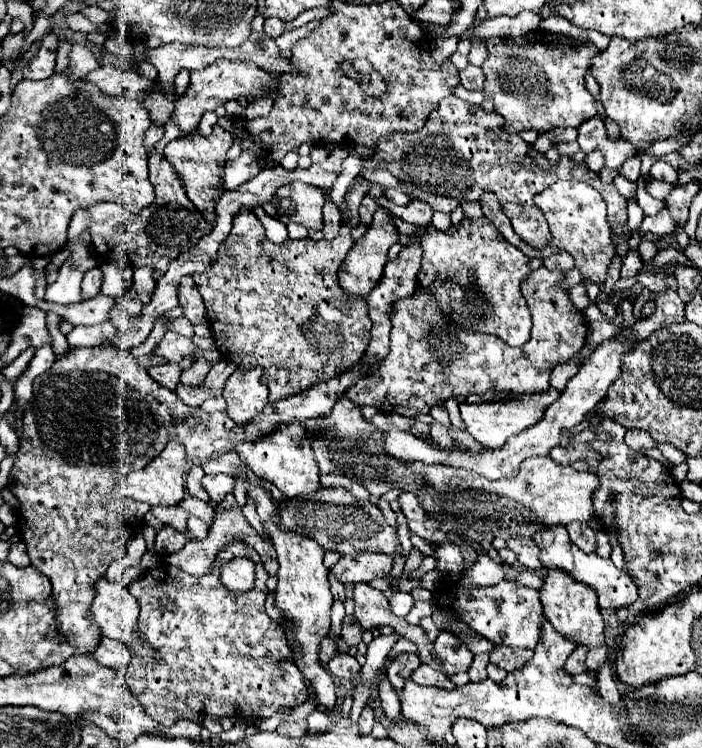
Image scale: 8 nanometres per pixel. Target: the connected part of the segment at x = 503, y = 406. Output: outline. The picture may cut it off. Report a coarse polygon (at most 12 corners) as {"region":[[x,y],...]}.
{"region":[[519,395],[459,403],[467,431],[499,449],[535,425],[559,397]]}

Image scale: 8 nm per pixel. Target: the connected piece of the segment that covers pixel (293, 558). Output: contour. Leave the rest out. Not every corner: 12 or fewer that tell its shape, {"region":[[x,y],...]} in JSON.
{"region":[[247,483],[279,559],[275,603],[291,623],[293,653],[317,701],[335,685],[319,643],[331,627],[325,551],[281,529],[279,503]]}

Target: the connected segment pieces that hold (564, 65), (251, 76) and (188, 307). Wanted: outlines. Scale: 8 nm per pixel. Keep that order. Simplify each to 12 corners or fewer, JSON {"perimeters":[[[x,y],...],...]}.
{"perimeters":[[[539,29],[487,41],[485,97],[503,129],[597,115],[593,43]],[[217,59],[191,73],[173,123],[197,129],[229,99],[267,95],[277,79],[249,63]],[[191,277],[179,283],[179,303],[193,325],[207,321],[203,299]]]}

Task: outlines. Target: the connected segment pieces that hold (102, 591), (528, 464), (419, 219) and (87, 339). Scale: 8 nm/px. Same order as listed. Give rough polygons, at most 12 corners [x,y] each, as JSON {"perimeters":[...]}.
{"perimeters":[[[95,583],[91,617],[101,635],[159,661],[139,635],[139,603],[121,583]],[[345,395],[305,431],[319,473],[373,497],[417,495],[447,535],[497,537],[587,523],[597,475],[527,459],[489,483],[399,461]],[[385,197],[379,203],[405,223],[425,227],[433,209],[427,203],[411,201],[399,207]],[[111,321],[75,327],[69,347],[95,347],[117,335]]]}

